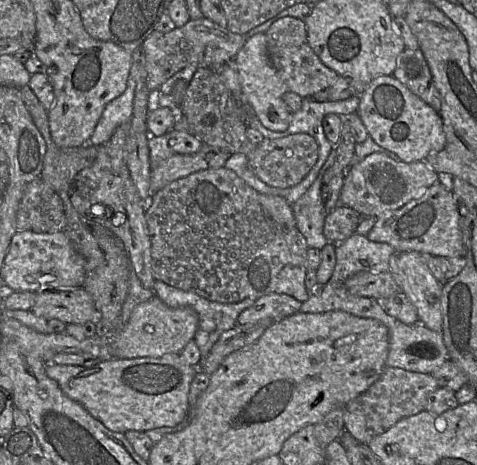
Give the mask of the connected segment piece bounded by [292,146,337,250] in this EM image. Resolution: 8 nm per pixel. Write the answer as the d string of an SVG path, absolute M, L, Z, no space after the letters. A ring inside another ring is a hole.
M333 146L326 162L308 188L308 190L292 204L296 226L305 237L307 246L321 250L329 241L323 234L323 227L328 212L321 196L322 179L325 172L336 159L336 147Z

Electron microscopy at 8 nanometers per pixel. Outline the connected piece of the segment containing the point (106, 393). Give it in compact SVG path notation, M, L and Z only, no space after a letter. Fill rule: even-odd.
M180 354L110 359L92 367L56 363L46 366L46 375L58 383L66 396L80 403L109 430L121 433L175 427L185 421L189 389L197 372Z

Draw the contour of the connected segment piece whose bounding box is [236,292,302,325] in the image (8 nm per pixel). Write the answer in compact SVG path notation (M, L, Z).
M271 293L254 301L240 313L236 325L255 324L262 319L279 321L299 311L302 303L287 294Z

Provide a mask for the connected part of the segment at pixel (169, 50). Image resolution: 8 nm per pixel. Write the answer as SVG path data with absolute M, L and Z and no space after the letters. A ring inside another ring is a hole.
M206 17L189 19L185 25L175 27L169 32L155 30L140 47L145 58L147 88L149 91L158 89L167 79L190 64L202 65L203 54L207 46L216 46L225 50L231 61L244 46L246 40L246 35L233 33Z

